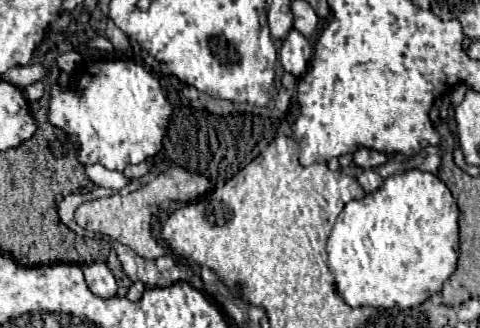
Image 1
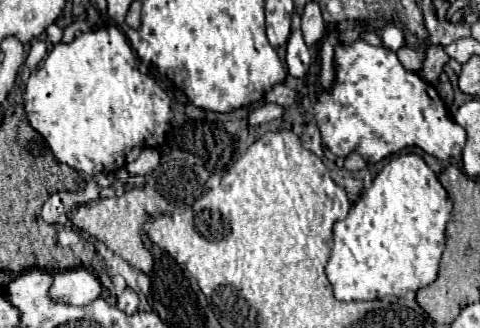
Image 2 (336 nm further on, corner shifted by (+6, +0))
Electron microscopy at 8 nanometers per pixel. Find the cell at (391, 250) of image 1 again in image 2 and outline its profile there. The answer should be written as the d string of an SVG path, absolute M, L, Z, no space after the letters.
M415 153L393 157L373 179L373 185L361 193L349 215L333 225L333 249L325 273L333 285L335 297L339 301L371 301L387 295L403 297L407 291L419 291L421 287L431 285L439 273L449 215L451 201L447 191L425 161Z

